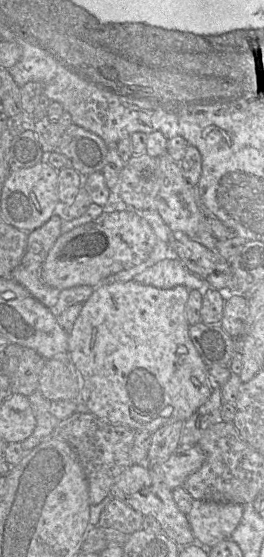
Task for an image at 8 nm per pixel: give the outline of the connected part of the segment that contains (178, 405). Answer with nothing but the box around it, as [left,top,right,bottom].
[68,280,213,433]

